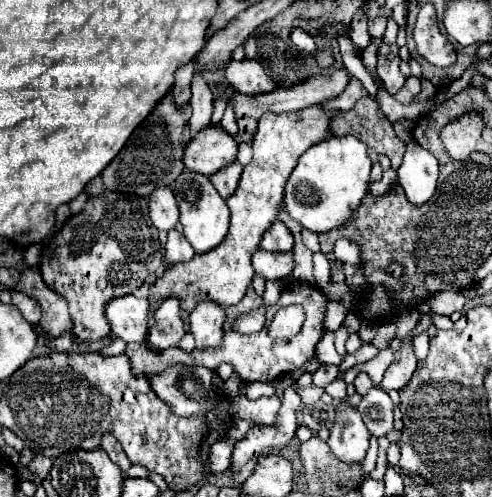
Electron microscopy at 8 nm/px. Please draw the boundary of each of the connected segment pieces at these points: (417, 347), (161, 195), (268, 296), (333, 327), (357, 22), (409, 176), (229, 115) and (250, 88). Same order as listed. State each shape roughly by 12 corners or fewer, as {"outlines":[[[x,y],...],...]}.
{"outlines":[[[421,333],[413,339],[413,351],[419,359],[427,357],[429,337]],[[169,187],[149,195],[149,217],[159,231],[177,227],[179,211]],[[267,281],[265,307],[271,307],[279,301],[281,291],[273,281]],[[329,301],[324,329],[336,331],[345,317],[342,301]],[[359,9],[351,21],[351,39],[359,47],[367,47],[365,9]],[[415,141],[397,173],[413,205],[435,195],[437,159]],[[227,103],[221,127],[237,135],[237,123],[233,115],[233,103]],[[255,59],[229,61],[225,77],[245,95],[277,83]]]}

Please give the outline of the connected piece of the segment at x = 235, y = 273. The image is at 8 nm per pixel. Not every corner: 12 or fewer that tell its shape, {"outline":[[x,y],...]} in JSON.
{"outline":[[339,111],[263,115],[253,159],[227,199],[229,233],[151,283],[229,307],[253,279],[251,257],[279,219],[285,183]]}

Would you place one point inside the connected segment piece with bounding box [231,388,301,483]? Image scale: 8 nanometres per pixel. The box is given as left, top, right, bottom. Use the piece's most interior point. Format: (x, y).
(247, 451)

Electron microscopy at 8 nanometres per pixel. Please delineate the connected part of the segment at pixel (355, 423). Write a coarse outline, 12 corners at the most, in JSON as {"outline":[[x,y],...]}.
{"outline":[[347,397],[335,409],[329,447],[363,461],[369,431]]}

